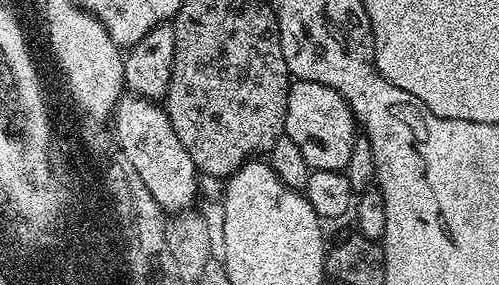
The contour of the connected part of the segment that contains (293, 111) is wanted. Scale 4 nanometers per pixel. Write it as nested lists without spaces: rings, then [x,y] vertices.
[[[296,80],[290,86],[287,97],[287,117],[285,134],[299,145],[307,165],[314,171],[331,169],[345,171],[349,158],[353,155],[353,131],[355,120],[347,101],[335,89],[319,85],[315,81]]]

